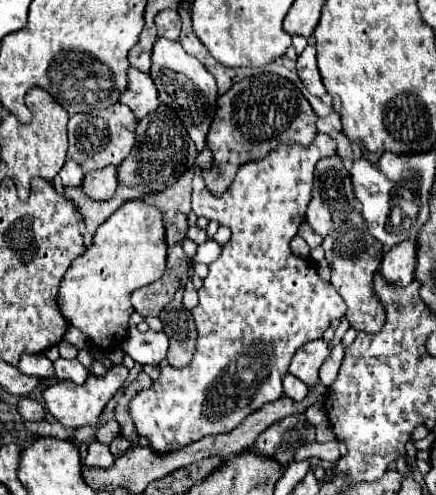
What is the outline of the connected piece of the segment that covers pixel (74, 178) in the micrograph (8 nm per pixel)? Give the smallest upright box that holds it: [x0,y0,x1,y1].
[59,159,85,187]

